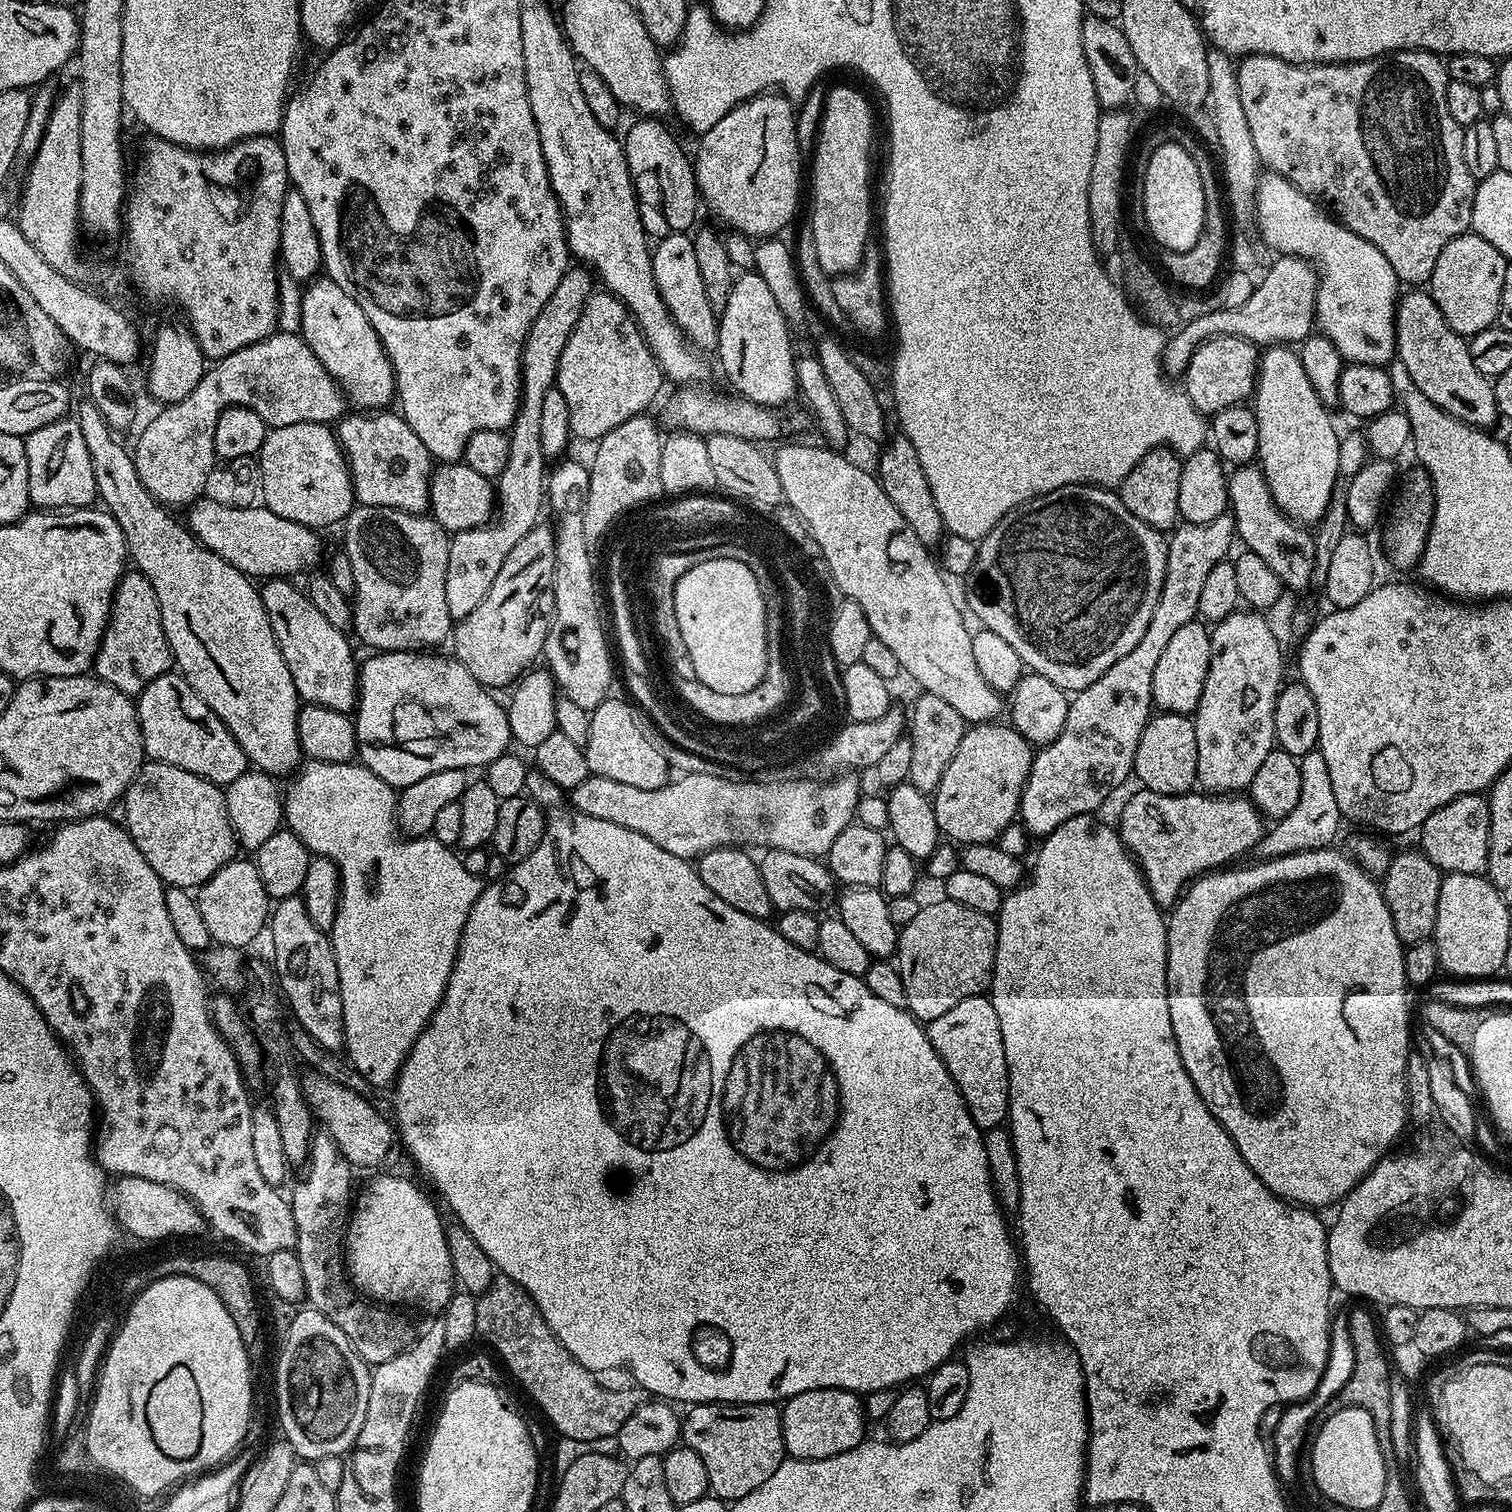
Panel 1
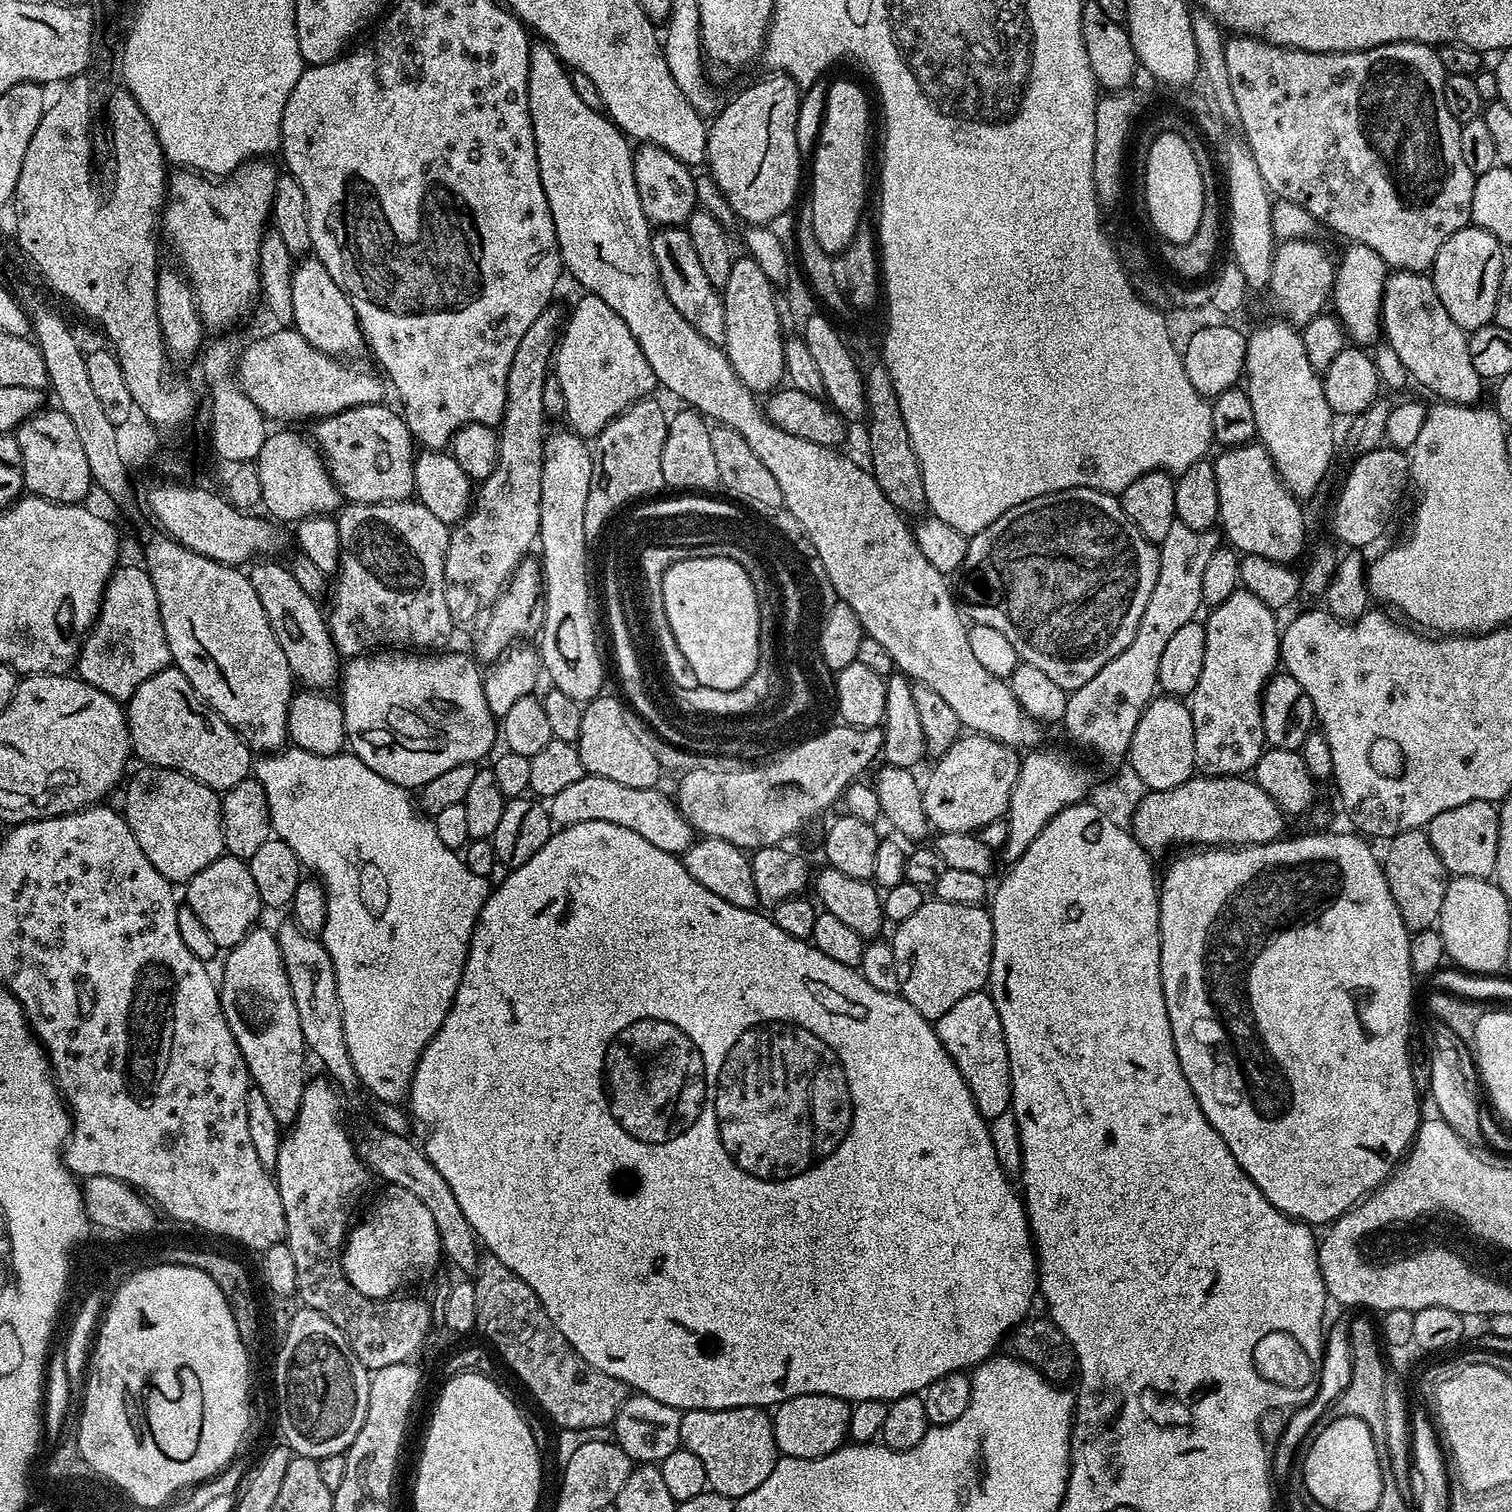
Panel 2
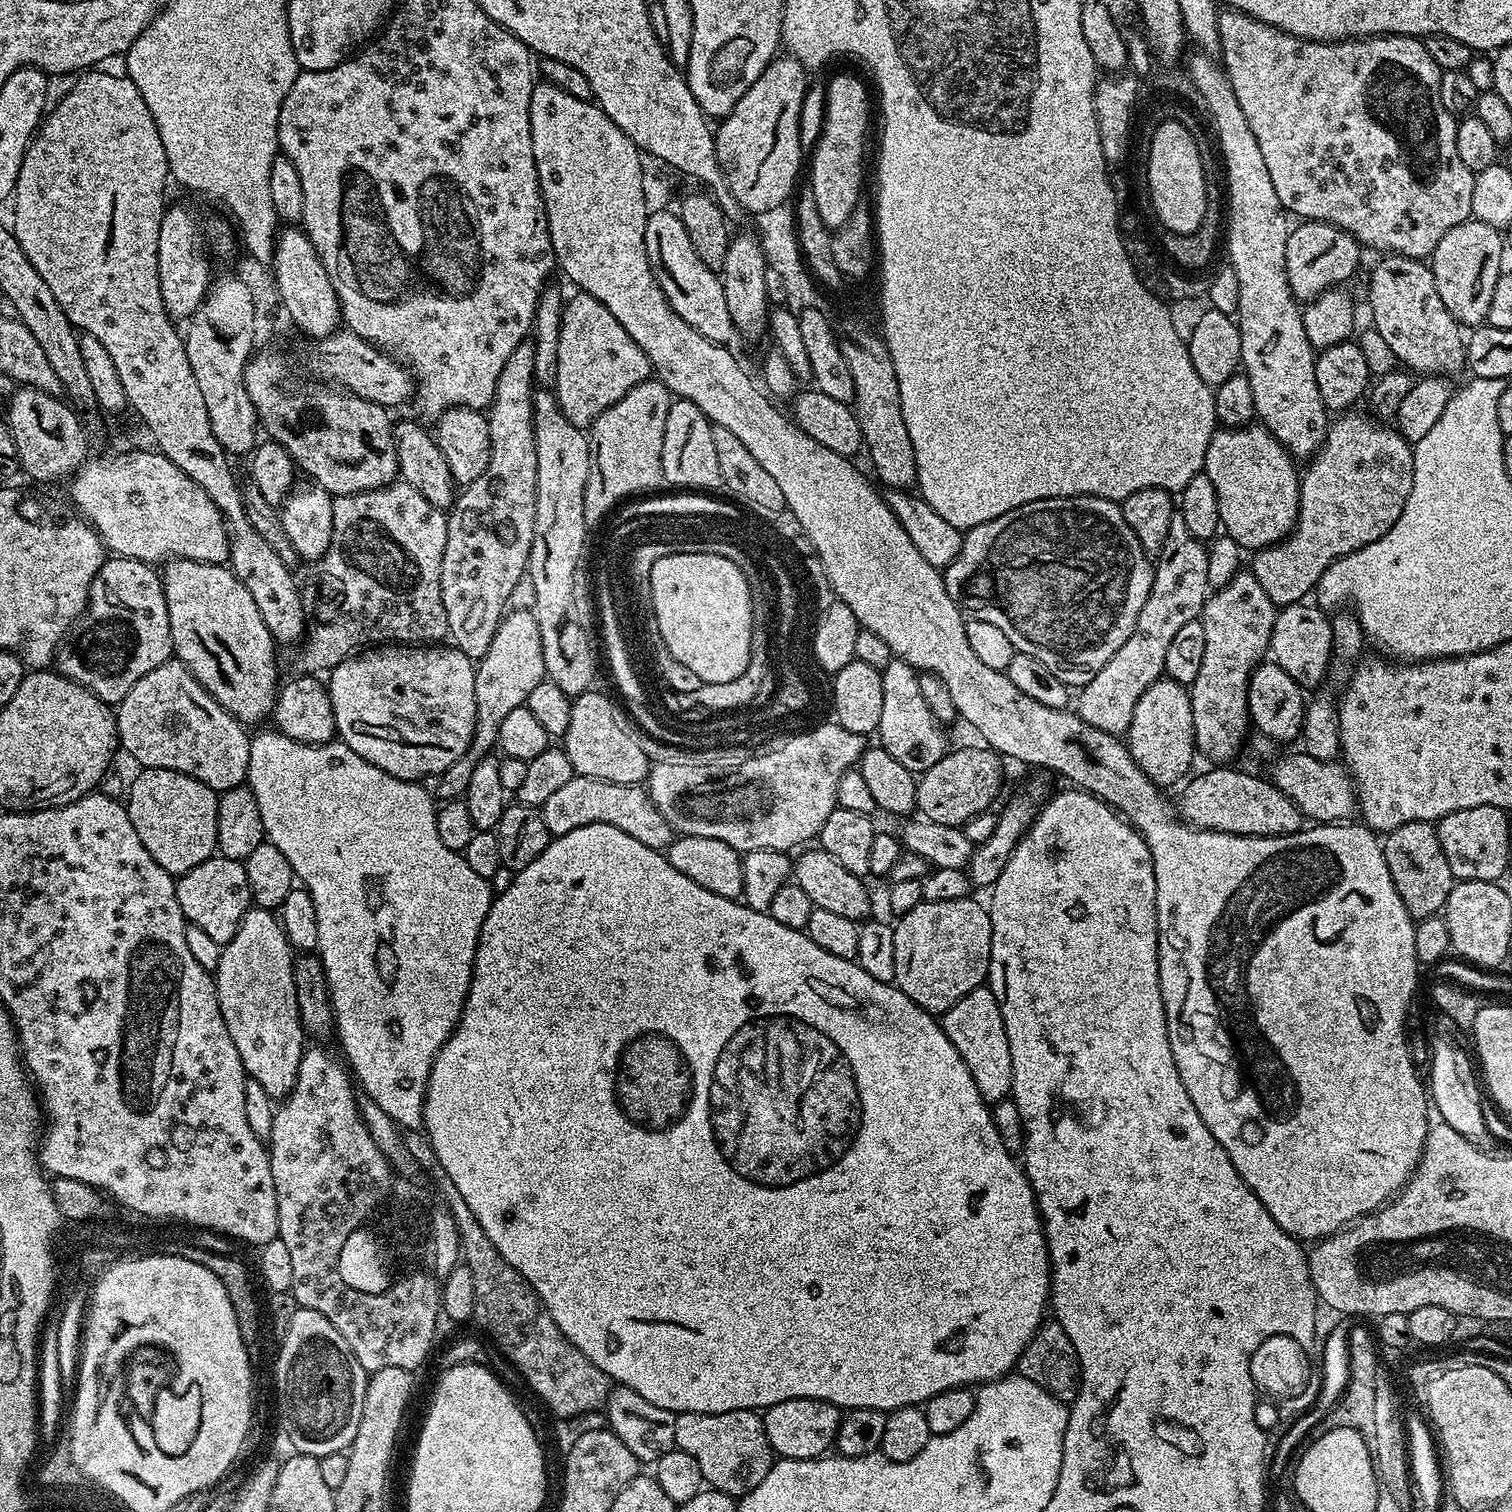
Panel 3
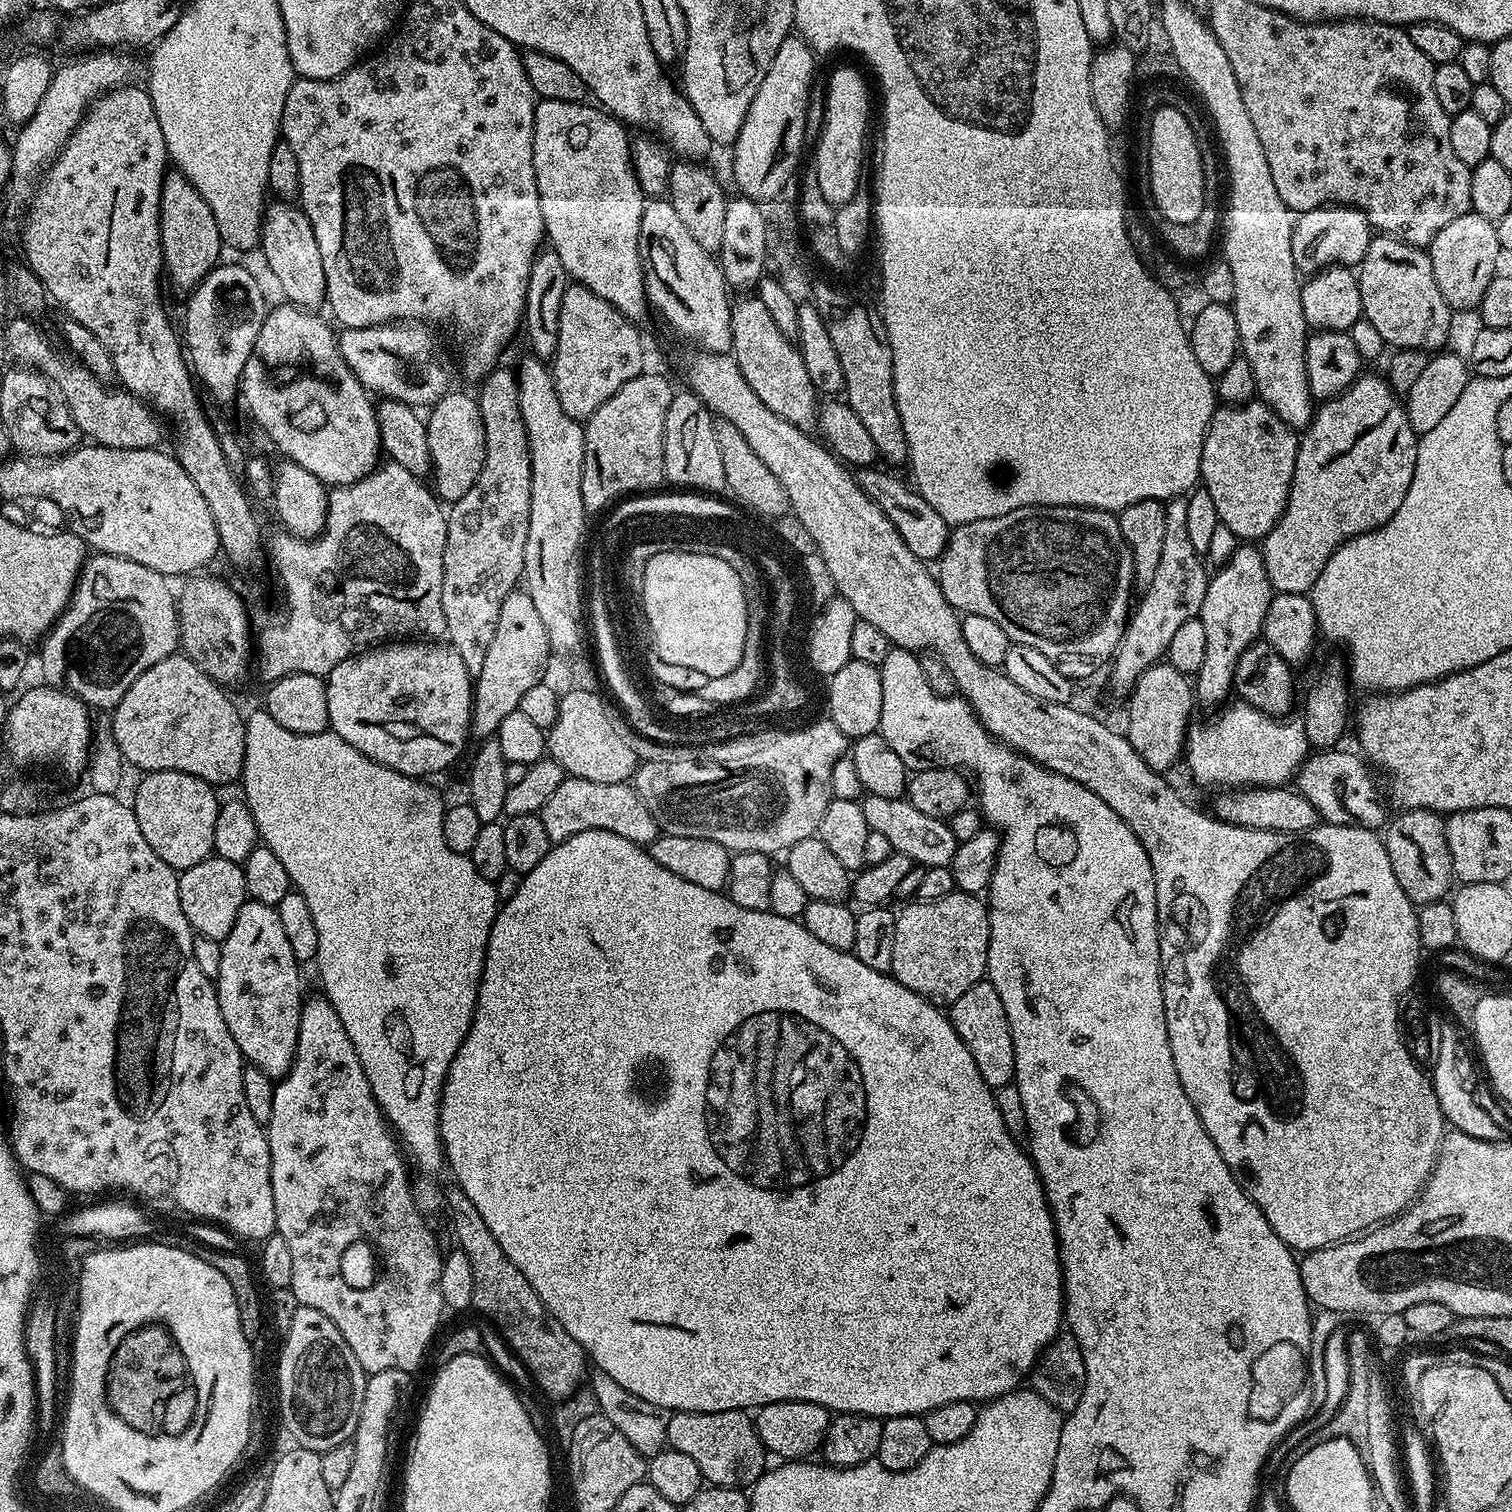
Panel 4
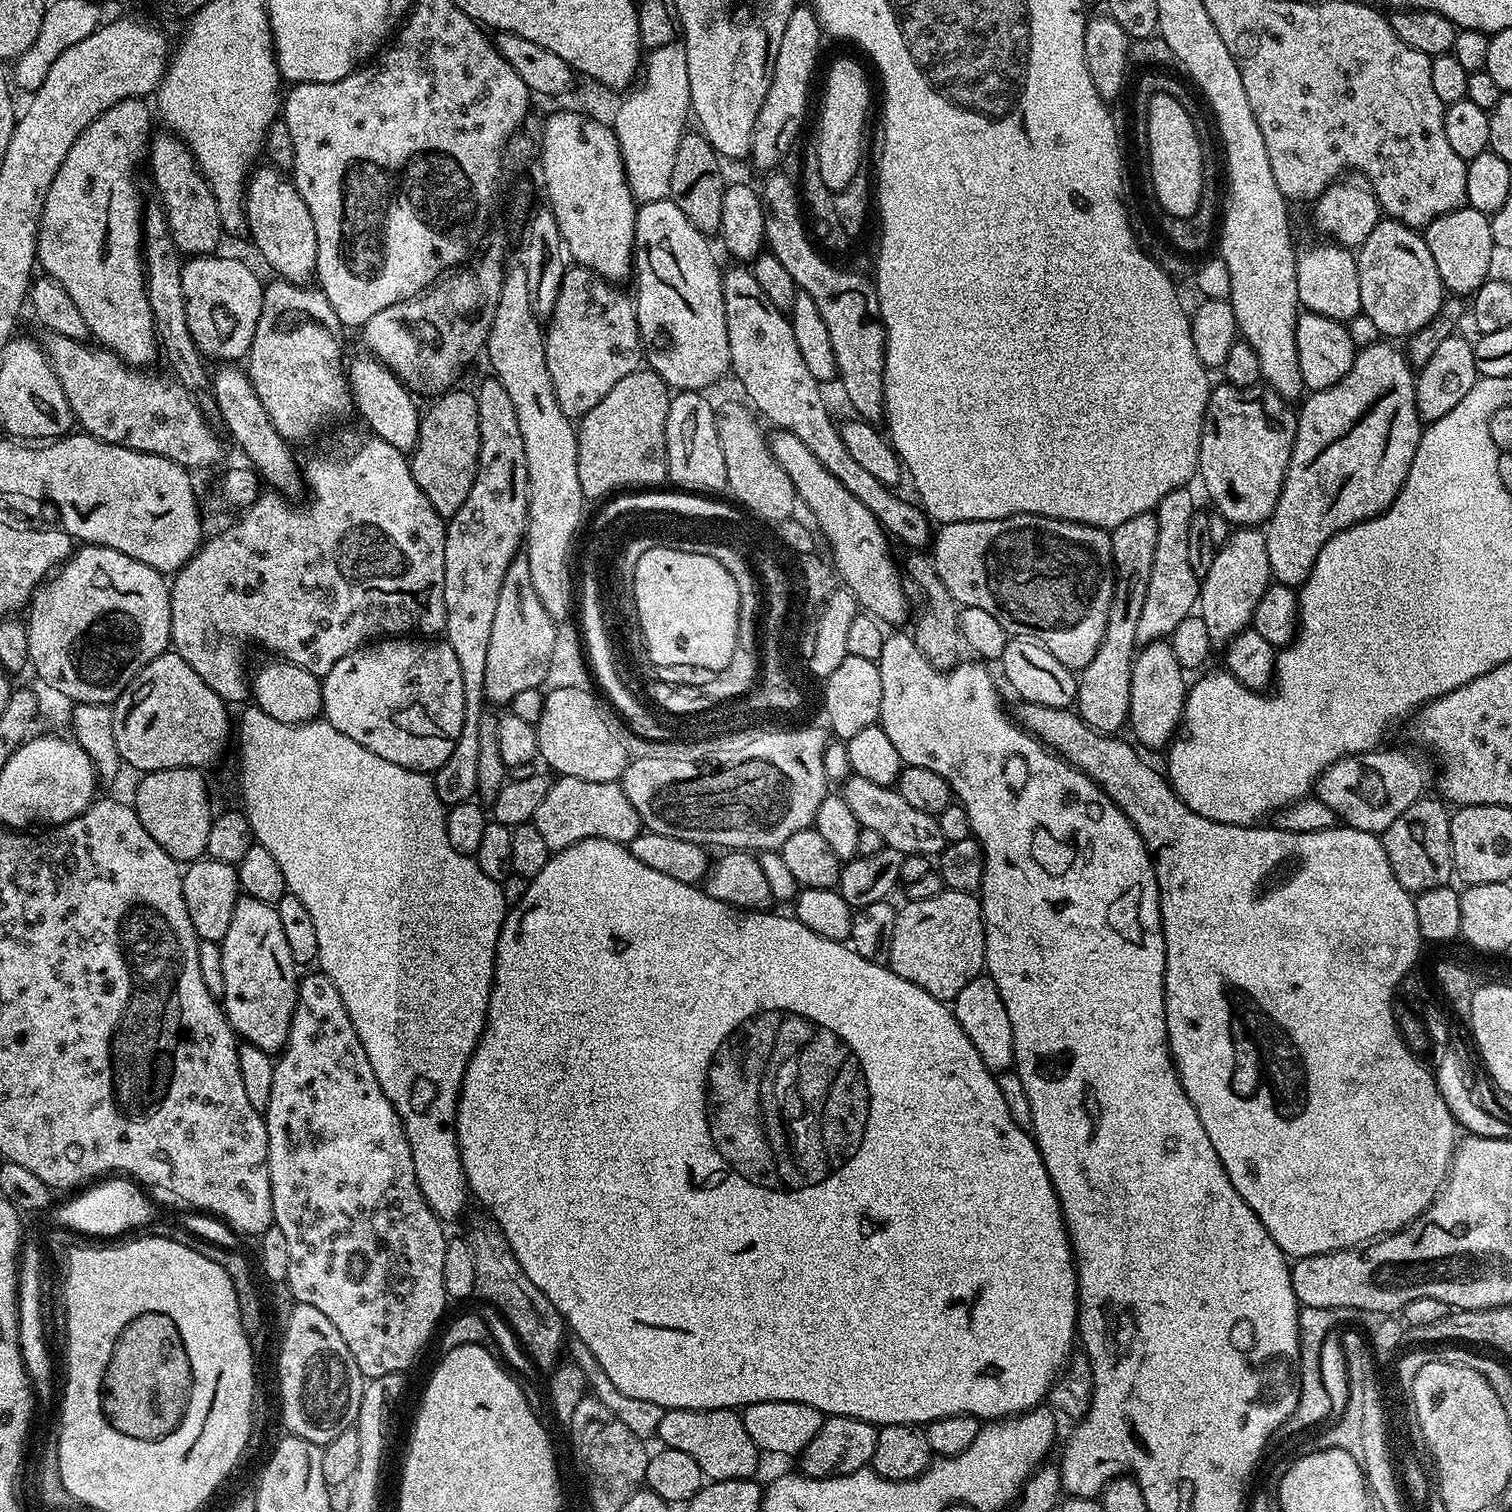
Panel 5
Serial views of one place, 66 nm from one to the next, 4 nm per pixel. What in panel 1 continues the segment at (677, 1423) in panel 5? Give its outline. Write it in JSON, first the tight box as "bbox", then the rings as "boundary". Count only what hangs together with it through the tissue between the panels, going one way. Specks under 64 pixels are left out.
{"bbox":[682,1404,786,1502],"boundary":[[[693,1404],[682,1416],[682,1440],[706,1465],[711,1495],[725,1502],[758,1490],[786,1459],[781,1409],[776,1404]]]}

